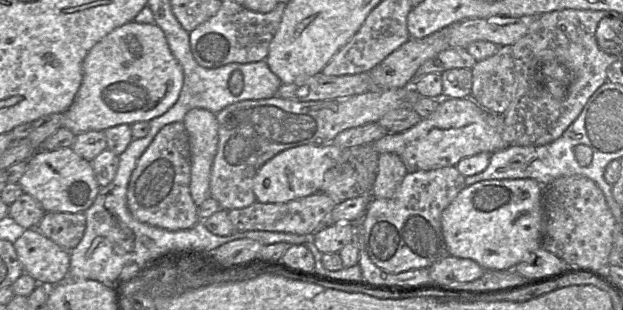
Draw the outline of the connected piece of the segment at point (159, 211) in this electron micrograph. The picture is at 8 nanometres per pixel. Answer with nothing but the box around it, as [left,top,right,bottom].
[127,122,200,231]

